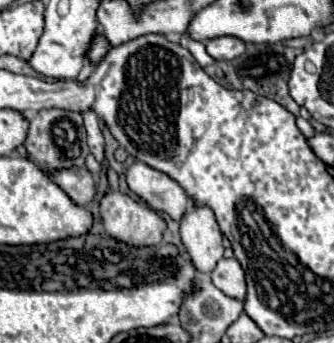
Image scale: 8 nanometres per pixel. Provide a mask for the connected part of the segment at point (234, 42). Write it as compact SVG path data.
M221 36L217 40L207 40L205 48L213 60L221 62L221 60L233 60L241 56L245 50L245 44L233 36Z

